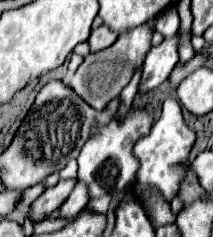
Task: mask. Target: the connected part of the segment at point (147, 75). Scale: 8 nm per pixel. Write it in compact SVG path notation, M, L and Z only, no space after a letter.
M176 34L174 38L164 38L160 46L148 52L140 80L140 92L150 92L158 88L170 76L170 72L178 62L178 46L180 46L180 34Z

